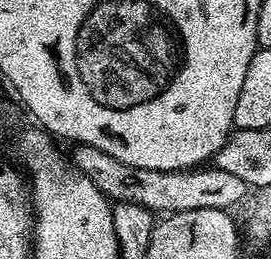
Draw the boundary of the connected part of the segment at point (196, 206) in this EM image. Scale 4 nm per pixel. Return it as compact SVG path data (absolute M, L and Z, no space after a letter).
M74 144L72 150L73 167L83 172L92 182L92 186L96 186L105 194L107 200L145 206L149 212L155 214L184 210L234 210L234 207L239 203L238 208L248 196L247 184L236 178L236 174L228 174L228 170L213 166L199 166L181 172L161 172L144 170L140 166L128 166L128 162L120 162L120 158L112 158L112 154L96 150L96 146Z

